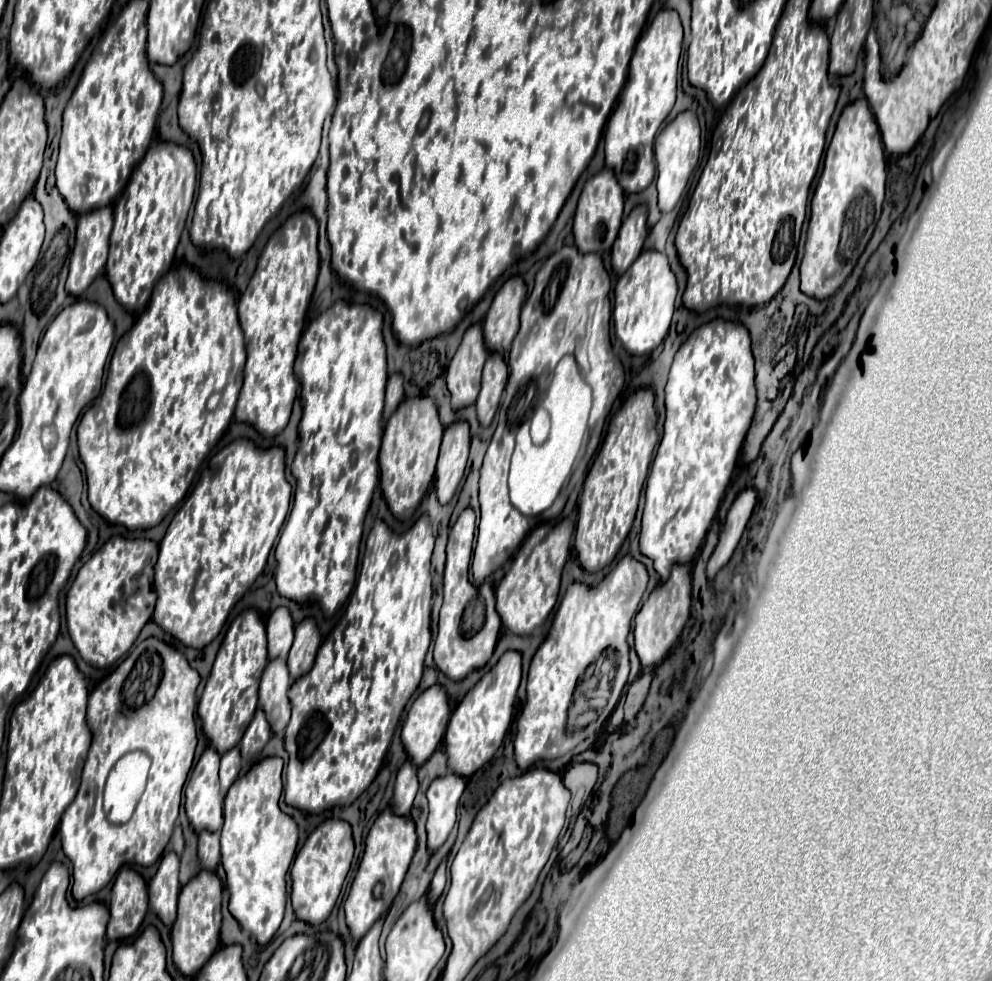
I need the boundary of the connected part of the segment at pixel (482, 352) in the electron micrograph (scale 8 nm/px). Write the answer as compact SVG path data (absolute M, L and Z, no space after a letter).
M472 325L454 359L448 365L448 391L452 393L452 409L464 409L472 403L476 403L476 397L480 393L480 379L482 379L482 367L488 359L488 349L484 345L482 329L480 325Z

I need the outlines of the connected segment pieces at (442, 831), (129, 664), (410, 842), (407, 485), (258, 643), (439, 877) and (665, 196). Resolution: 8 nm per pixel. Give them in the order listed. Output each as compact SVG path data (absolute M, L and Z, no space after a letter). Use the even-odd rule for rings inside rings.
M448 773L446 777L438 777L432 781L426 793L428 803L430 803L430 815L426 823L430 853L438 851L448 839L456 823L456 809L464 793L464 787L466 787L464 777L458 777L454 773Z
M152 637L134 645L126 661L90 693L88 727L92 731L92 747L82 771L80 791L60 821L62 851L74 865L72 895L76 901L106 887L122 865L138 863L150 867L166 849L198 743L194 721L198 683L200 675L188 665L186 657ZM130 751L144 751L150 755L152 767L148 787L130 821L114 825L106 819L102 807L104 783L114 763Z
M386 809L378 815L378 819L374 821L368 837L366 837L366 851L364 857L360 861L360 869L356 873L356 879L352 883L350 895L344 901L344 911L346 911L346 923L348 929L354 937L354 941L358 943L360 937L364 937L364 933L368 933L368 929L382 917L388 913L394 897L400 891L400 885L404 881L404 875L408 871L408 865L412 861L412 855L416 851L416 831L414 831L414 821L410 817L396 817L392 813L392 809ZM376 883L384 885L382 897L374 899L372 897L372 889Z
M430 397L406 399L390 417L380 449L380 487L388 509L396 519L410 519L426 495L434 479L442 435L444 425L440 423L436 405Z
M248 609L232 621L198 703L202 729L220 755L236 747L244 735L244 729L248 729L258 707L258 685L266 663L266 627L260 615L254 609Z
M442 861L440 863L440 867L436 869L436 875L434 875L434 879L432 879L432 885L430 885L430 891L428 891L428 895L426 895L426 899L428 899L428 905L432 907L436 901L438 901L438 897L442 895L447 882L447 865L446 861Z
M692 111L680 113L658 137L656 137L656 167L658 167L658 207L662 213L668 213L680 201L692 171L700 159L700 125Z

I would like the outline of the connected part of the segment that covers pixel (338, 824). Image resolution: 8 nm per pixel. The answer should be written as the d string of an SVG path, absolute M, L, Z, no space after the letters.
M328 819L320 827L316 827L316 831L312 831L312 835L306 839L304 847L296 855L290 871L290 877L292 877L290 899L292 899L296 919L310 925L320 925L328 919L328 915L332 913L338 901L344 879L350 871L352 855L354 855L352 829L346 821Z

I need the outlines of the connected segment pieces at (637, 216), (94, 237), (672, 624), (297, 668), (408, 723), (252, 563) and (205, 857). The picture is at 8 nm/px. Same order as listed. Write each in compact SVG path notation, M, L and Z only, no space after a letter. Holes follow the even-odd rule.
M636 207L622 223L620 235L612 247L612 269L616 275L622 275L632 261L642 253L644 239L648 235L646 225L646 207Z
M112 207L94 209L92 213L84 213L78 217L78 231L76 231L76 245L70 255L70 273L66 281L66 293L78 297L86 287L104 271L106 257L108 257L108 239L112 231Z
M674 565L670 579L650 593L648 601L642 605L634 619L636 653L640 657L642 667L654 667L664 661L672 645L678 641L688 617L690 617L690 567Z
M304 619L296 625L296 639L288 655L288 671L294 681L312 669L320 643L322 637L318 633L314 619Z
M434 685L430 689L426 689L414 701L414 705L410 707L410 711L406 715L406 721L402 725L402 743L404 743L404 749L406 749L408 757L410 757L410 761L416 767L424 765L430 759L430 755L438 749L438 745L444 739L448 719L450 719L450 705L448 705L448 697L446 697L446 693L444 693L444 689L440 685Z
M236 439L216 453L192 489L190 503L182 503L160 543L160 557L154 567L158 603L152 621L186 647L202 649L212 643L232 607L264 571L270 549L288 515L290 495L292 487L284 477L284 449L258 449L248 439ZM192 599L202 625L200 635L184 633L192 615Z
M202 831L198 837L198 859L202 869L216 871L220 863L220 835Z

